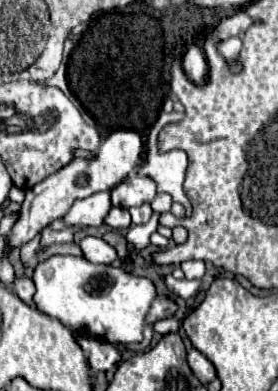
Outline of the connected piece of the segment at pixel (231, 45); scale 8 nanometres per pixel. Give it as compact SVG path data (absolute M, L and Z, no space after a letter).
M227 39L227 41L221 41L219 43L219 51L231 63L231 69L233 71L239 71L237 65L235 65L235 59L237 59L237 51L239 49L241 49L241 39Z

